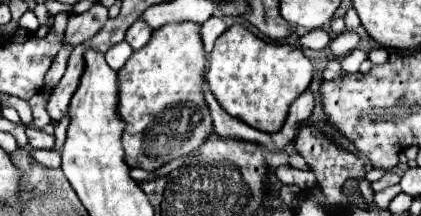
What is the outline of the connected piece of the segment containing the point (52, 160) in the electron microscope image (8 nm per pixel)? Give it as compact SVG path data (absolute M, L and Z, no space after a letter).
M33 150L31 151L31 155L44 166L51 168L60 168L61 166L61 156L57 151Z

